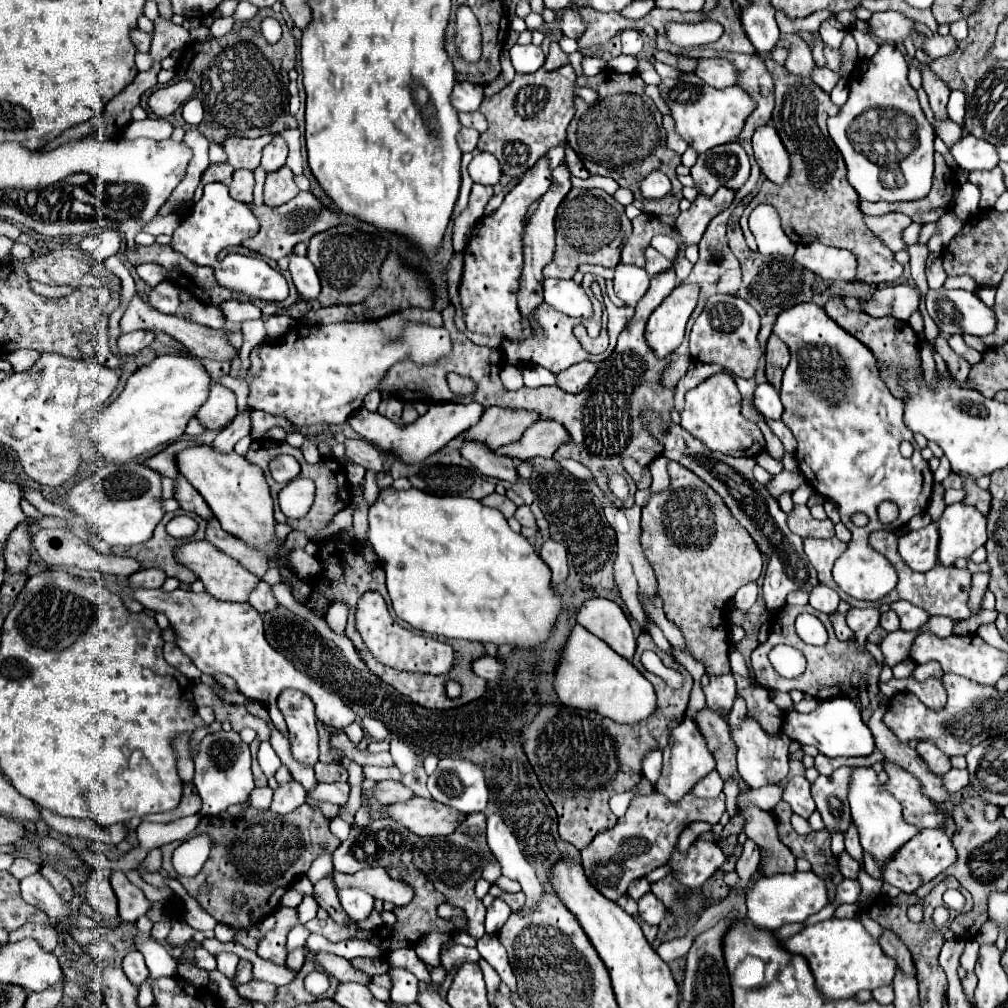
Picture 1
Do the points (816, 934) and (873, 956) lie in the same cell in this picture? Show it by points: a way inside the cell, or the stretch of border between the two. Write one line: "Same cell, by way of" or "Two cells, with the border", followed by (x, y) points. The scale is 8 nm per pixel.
Same cell, by way of (832, 940), (873, 961)

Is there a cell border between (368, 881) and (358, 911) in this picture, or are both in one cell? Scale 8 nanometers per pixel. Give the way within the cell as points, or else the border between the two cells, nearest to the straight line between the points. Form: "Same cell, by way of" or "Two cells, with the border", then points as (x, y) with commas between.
Two cells, with the border (338, 890), (346, 888), (360, 889), (366, 891), (369, 895), (371, 895), (371, 897), (374, 897), (376, 900)

